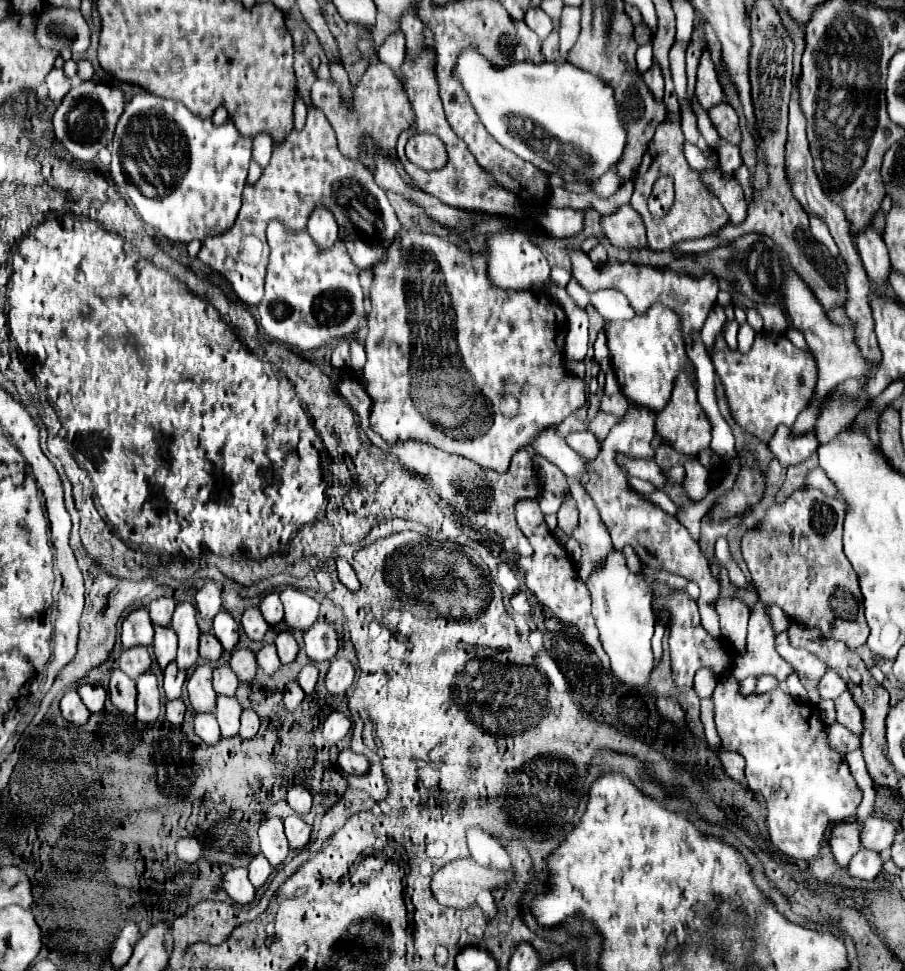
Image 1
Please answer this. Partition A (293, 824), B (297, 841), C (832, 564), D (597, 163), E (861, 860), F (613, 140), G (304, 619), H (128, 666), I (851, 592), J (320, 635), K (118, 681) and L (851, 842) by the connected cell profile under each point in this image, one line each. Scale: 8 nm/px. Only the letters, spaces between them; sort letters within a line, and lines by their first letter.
A B
C I
D F
E
G
H
J
K
L

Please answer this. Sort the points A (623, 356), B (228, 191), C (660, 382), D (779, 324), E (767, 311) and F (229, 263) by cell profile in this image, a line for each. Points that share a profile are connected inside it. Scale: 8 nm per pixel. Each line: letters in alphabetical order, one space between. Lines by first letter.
A C
B
D E
F

